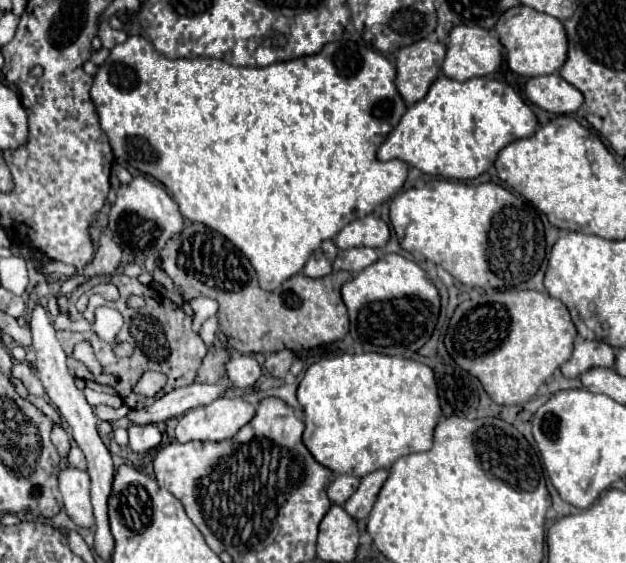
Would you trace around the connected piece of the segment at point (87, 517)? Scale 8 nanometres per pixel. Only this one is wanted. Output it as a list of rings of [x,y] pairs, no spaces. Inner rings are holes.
[[[79,468],[61,470],[59,488],[61,488],[65,512],[69,514],[69,518],[81,528],[91,528],[95,524],[95,518],[93,518],[93,508],[89,498],[87,472]]]

